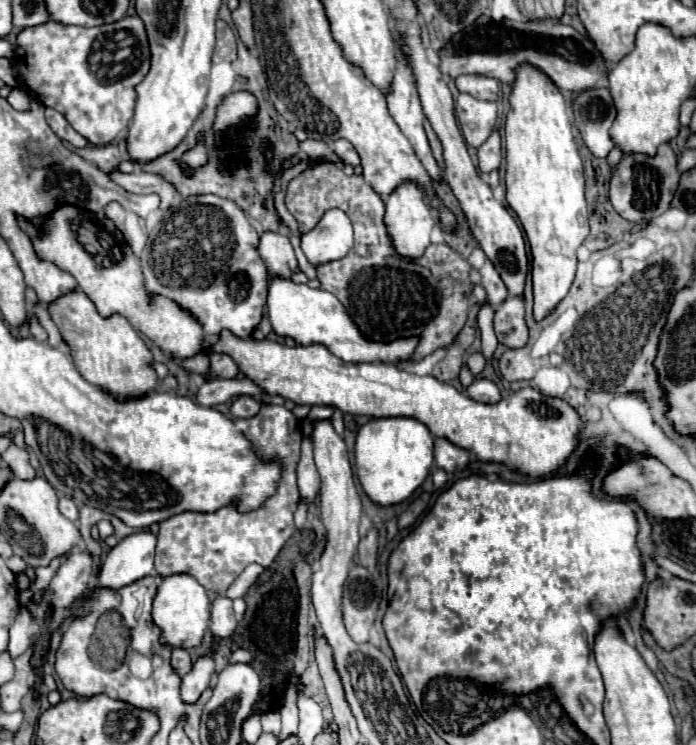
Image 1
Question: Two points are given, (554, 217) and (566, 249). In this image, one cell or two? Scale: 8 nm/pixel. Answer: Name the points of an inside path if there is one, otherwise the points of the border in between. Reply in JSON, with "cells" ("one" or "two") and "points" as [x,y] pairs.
{"cells":"one","points":[[564,233]]}

